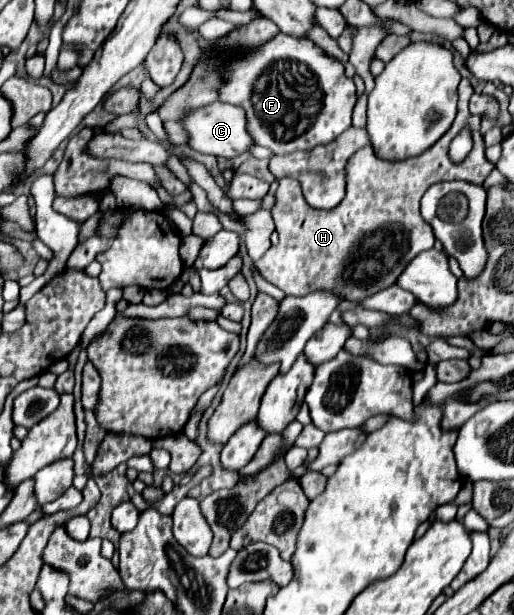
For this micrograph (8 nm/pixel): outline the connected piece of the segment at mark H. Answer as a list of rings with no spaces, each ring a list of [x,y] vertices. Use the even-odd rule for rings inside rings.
[[[460,84],[458,88],[458,114],[438,144],[430,148],[430,152],[424,152],[422,156],[414,156],[410,160],[402,160],[398,164],[390,164],[386,160],[378,160],[374,156],[374,150],[370,146],[360,148],[350,160],[348,160],[348,194],[344,196],[342,204],[332,210],[314,210],[310,204],[306,204],[302,196],[302,188],[298,180],[294,178],[280,178],[278,180],[278,190],[276,190],[276,204],[272,208],[272,218],[276,222],[276,232],[280,236],[278,246],[272,246],[258,262],[254,262],[258,274],[284,290],[288,296],[306,296],[316,290],[326,290],[342,300],[350,302],[362,302],[364,298],[374,296],[376,292],[390,288],[396,284],[398,276],[402,270],[418,256],[422,250],[430,250],[434,246],[434,232],[432,228],[422,220],[420,216],[420,198],[424,192],[438,182],[444,180],[464,180],[470,184],[482,184],[484,178],[494,170],[494,164],[490,164],[484,156],[484,140],[480,134],[480,116],[470,116],[468,114],[468,100],[472,96],[472,86],[470,84]],[[464,128],[472,128],[472,138],[474,138],[474,148],[468,154],[468,158],[462,164],[454,164],[448,158],[448,146],[452,138]]]

